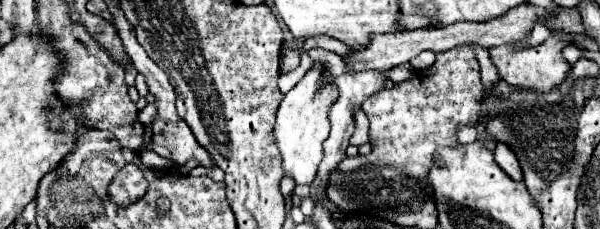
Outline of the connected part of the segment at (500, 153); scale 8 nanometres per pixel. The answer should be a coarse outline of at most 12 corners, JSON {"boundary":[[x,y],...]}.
{"boundary":[[498,144],[494,158],[512,178],[522,180],[520,164],[508,146]]}

